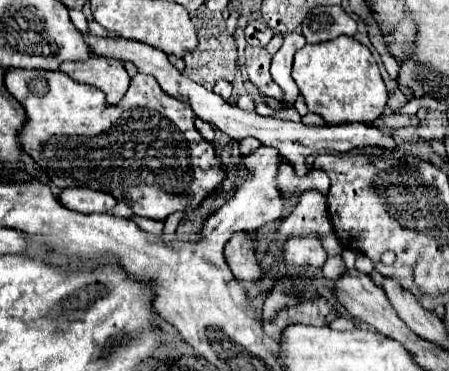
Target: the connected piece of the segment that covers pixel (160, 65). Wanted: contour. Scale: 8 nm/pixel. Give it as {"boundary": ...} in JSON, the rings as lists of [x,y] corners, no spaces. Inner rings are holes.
{"boundary":[[[83,34],[83,40],[87,42],[87,46],[93,50],[93,54],[97,56],[109,56],[109,58],[117,58],[123,62],[133,62],[137,66],[139,72],[153,76],[159,86],[171,94],[173,98],[179,98],[183,102],[187,102],[193,110],[195,116],[213,124],[215,128],[219,128],[221,132],[229,134],[233,140],[243,140],[247,136],[257,138],[263,146],[273,146],[279,150],[279,154],[289,160],[291,164],[301,164],[303,158],[307,158],[309,154],[315,154],[319,150],[335,150],[335,152],[349,152],[351,148],[361,148],[361,146],[381,146],[381,148],[395,148],[395,140],[383,132],[379,132],[373,126],[365,126],[365,124],[339,124],[339,126],[305,126],[303,122],[289,122],[289,120],[279,120],[273,116],[259,116],[255,112],[245,112],[237,106],[227,104],[221,96],[217,96],[215,92],[207,92],[201,84],[193,82],[191,78],[183,76],[169,60],[167,54],[163,54],[161,50],[137,42],[137,40],[127,40],[127,38],[99,38],[93,34]]]}

